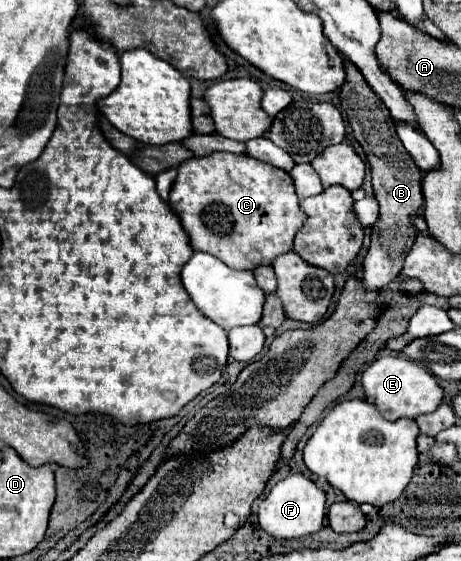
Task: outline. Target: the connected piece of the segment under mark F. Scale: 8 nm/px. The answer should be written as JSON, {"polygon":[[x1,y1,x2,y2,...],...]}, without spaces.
{"polygon":[[290,474,288,478,280,480,270,494,262,500,258,510,258,522,262,530,272,534,274,538,300,538,314,534,322,528,326,518,326,496,324,490,318,488,310,478,304,474]]}

